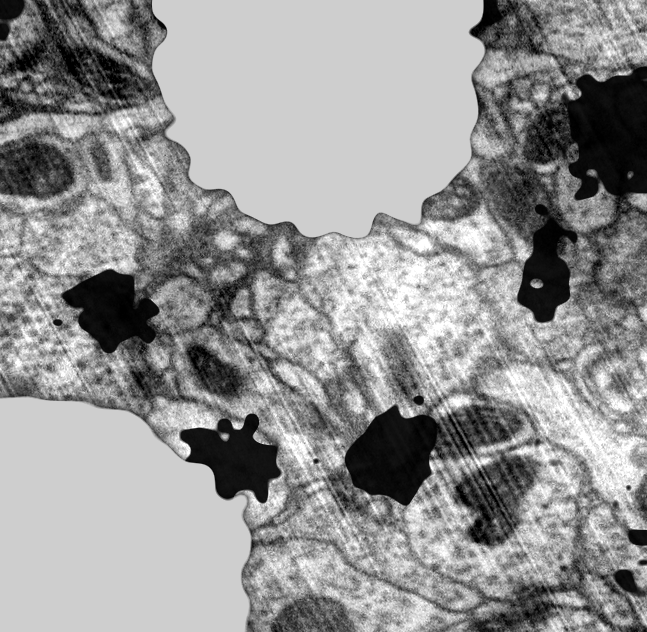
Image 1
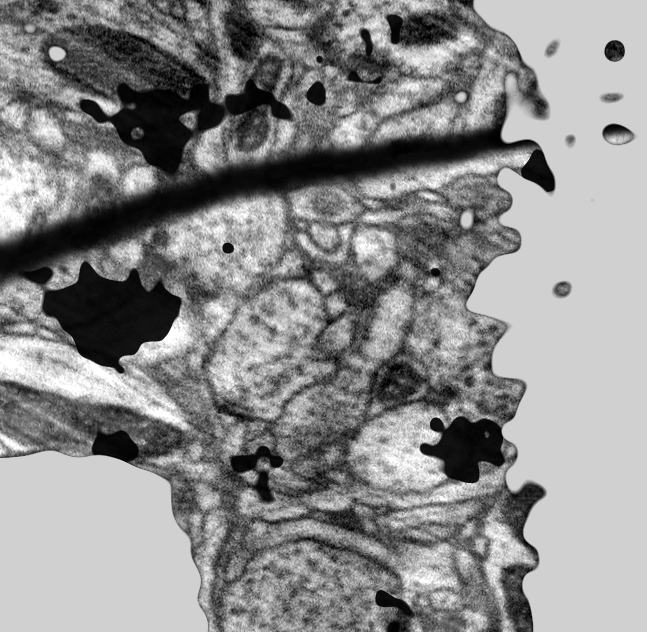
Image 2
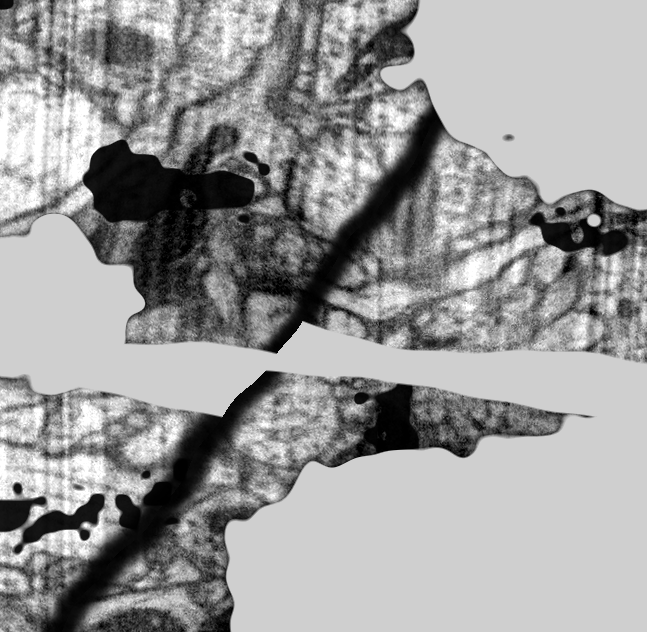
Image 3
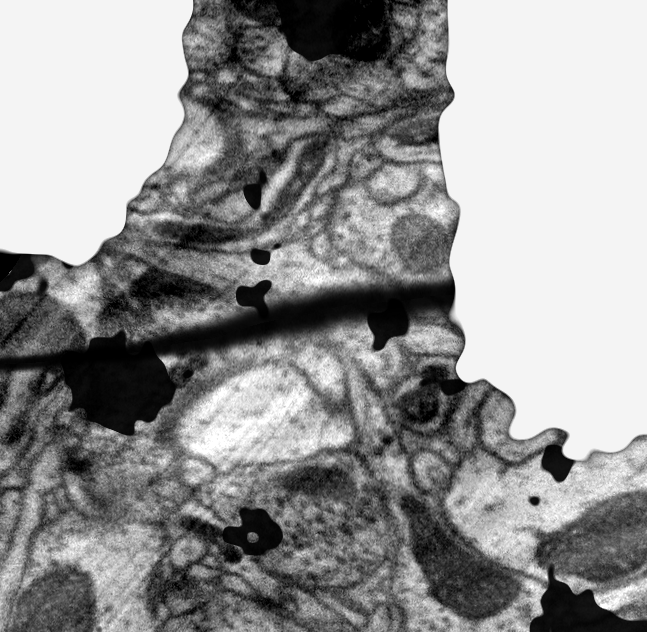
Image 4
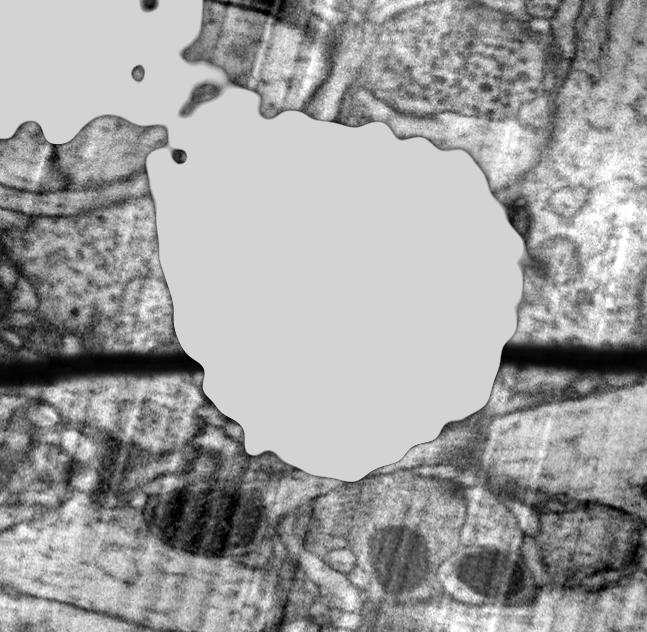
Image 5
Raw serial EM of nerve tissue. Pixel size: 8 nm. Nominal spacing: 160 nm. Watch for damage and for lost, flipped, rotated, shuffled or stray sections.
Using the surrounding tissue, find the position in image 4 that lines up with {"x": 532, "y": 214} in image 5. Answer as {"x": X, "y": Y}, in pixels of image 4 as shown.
{"x": 214, "y": 356}

